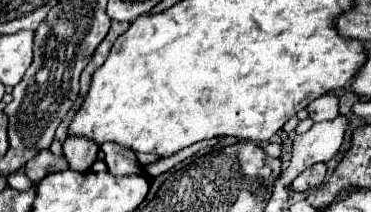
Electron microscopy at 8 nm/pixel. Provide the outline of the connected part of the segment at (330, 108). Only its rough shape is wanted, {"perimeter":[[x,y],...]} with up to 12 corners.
{"perimeter":[[328,93],[308,105],[316,123],[338,115],[338,97]]}

